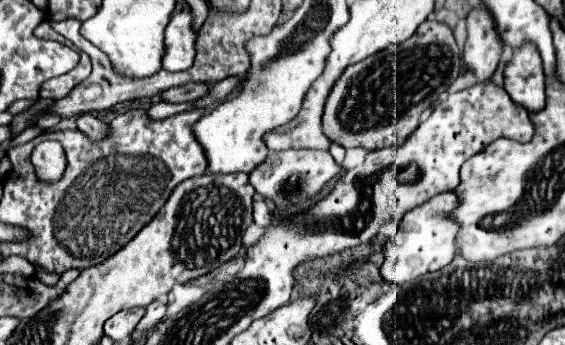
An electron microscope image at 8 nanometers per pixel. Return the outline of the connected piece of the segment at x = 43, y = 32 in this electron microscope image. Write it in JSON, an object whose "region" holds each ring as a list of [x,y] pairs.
{"region":[[[41,22],[41,24],[35,28],[35,36],[37,36],[37,38],[47,38],[47,40],[57,40],[57,42],[63,42],[63,44],[67,44],[67,46],[73,46],[71,42],[67,42],[67,38],[63,38],[59,32],[55,32],[49,22]]]}

